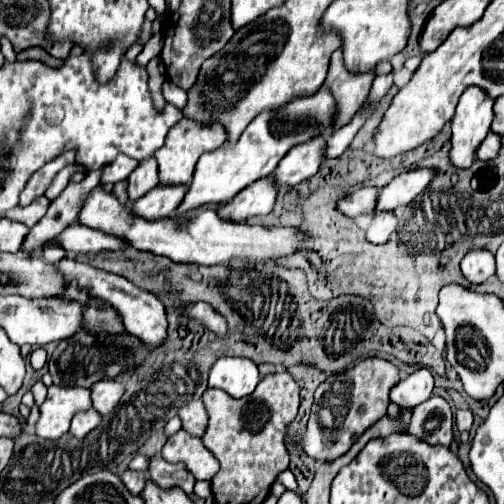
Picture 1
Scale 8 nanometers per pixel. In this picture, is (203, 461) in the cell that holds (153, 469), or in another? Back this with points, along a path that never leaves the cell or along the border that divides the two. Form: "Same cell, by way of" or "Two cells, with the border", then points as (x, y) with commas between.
Two cells, with the border (160, 455), (170, 463), (184, 463), (184, 465), (186, 465), (186, 467), (188, 468), (188, 471), (190, 471), (190, 473), (196, 478), (197, 482)

